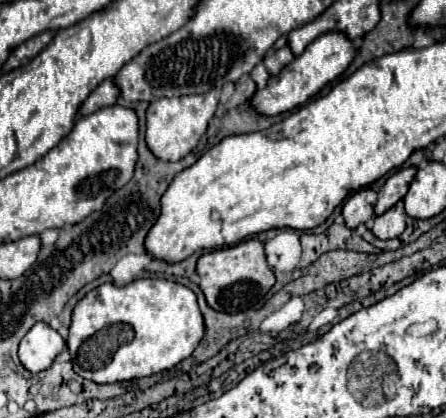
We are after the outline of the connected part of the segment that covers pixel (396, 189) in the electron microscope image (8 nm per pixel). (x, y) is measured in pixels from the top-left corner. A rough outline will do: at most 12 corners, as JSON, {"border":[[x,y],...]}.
{"border":[[417,167],[397,169],[379,191],[375,215],[405,197]]}

